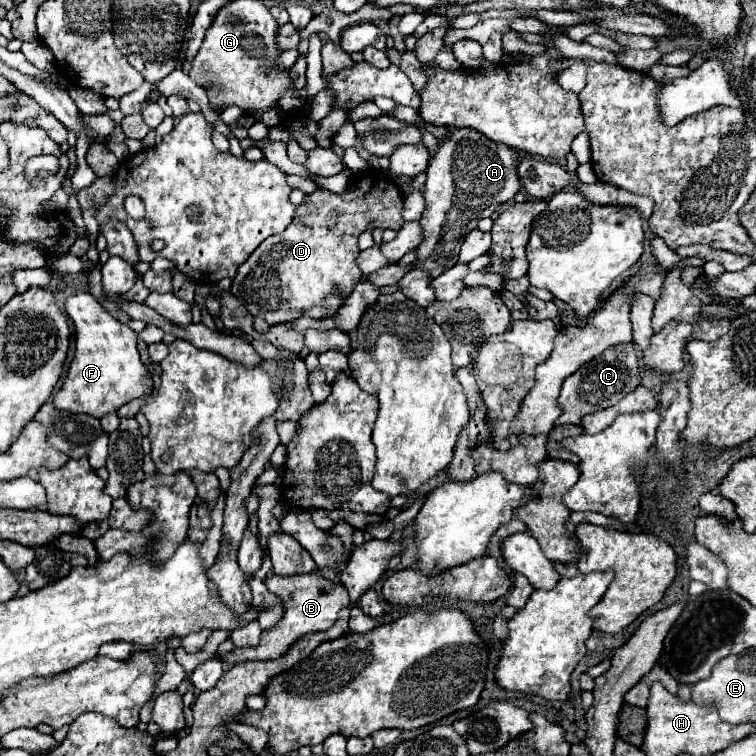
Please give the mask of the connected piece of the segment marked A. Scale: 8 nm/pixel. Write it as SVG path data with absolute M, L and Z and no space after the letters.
M472 127L448 129L448 135L440 141L426 171L426 209L420 219L424 241L418 246L418 267L428 269L432 277L438 277L458 263L464 237L476 229L480 219L490 217L498 205L514 199L522 189L516 175L516 163L518 153L506 145L496 145L480 131L474 131Z

